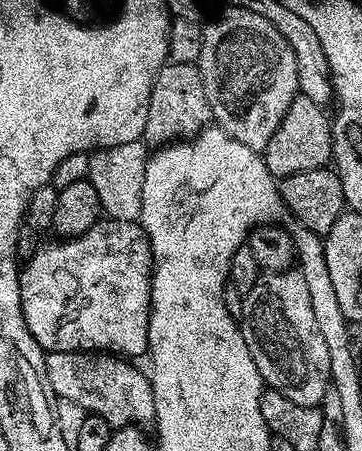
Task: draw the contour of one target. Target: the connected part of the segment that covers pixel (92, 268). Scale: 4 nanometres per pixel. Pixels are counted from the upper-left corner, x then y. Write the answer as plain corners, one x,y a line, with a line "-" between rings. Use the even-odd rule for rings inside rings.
100,219
100,221
89,227
80,237
63,239
58,242
60,245
40,244
37,252
25,261
19,274
21,283
21,307
25,315
25,323
37,339
37,343
47,353
60,353
69,351
77,353
80,351
106,351
112,355
122,355
127,359
139,359
148,352
147,348
147,314
151,312
151,244
147,241
147,234
143,232
142,225
138,221
113,221

